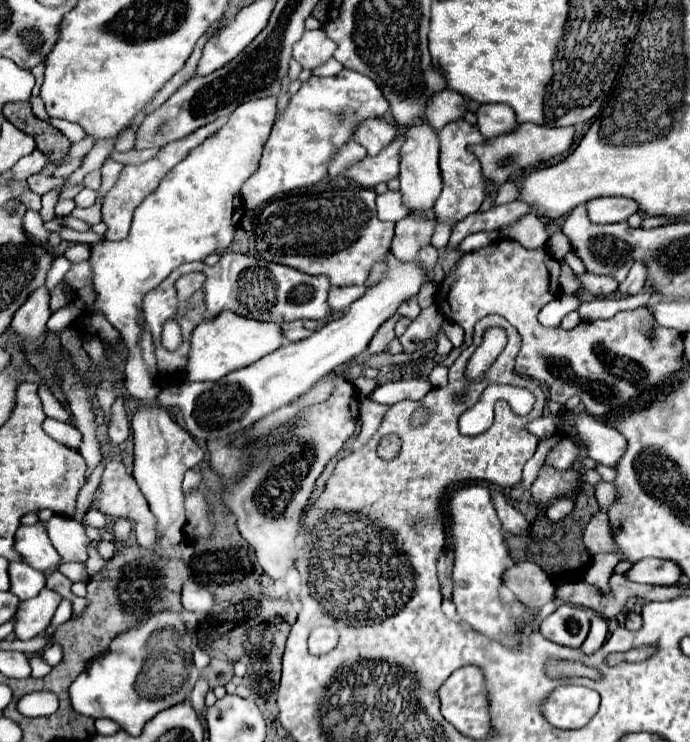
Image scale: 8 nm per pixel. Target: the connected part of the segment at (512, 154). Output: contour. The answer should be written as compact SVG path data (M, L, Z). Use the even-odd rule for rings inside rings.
M522 123L522 125L518 125L510 133L498 135L494 139L488 139L488 141L480 143L480 145L472 145L470 151L478 157L486 183L492 183L492 185L486 185L486 199L484 199L480 209L486 211L486 209L492 207L500 185L506 183L512 175L516 175L516 173L520 173L524 169L536 167L538 163L548 161L548 159L552 159L556 155L562 155L564 151L570 149L572 141L574 141L574 127L560 127L560 129L556 129L556 127L542 127L542 125Z

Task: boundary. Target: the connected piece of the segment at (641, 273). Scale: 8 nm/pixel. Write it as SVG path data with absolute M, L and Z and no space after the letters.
M636 261L626 277L626 281L622 281L618 285L618 293L620 295L638 295L644 289L644 281L646 281L646 269L644 265L640 265L640 261Z

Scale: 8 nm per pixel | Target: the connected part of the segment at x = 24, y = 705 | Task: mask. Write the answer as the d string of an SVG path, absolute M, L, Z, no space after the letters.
M30 693L20 699L18 711L26 717L52 715L58 709L58 697L54 693Z

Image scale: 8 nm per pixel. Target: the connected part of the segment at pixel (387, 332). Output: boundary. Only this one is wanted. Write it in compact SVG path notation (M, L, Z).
M398 315L390 317L388 321L384 321L384 323L378 327L378 331L376 331L376 335L372 337L372 341L370 341L366 353L373 355L376 353L382 353L382 351L388 349L390 341L396 337L396 335L394 335L394 323L396 323L396 321L398 321Z

